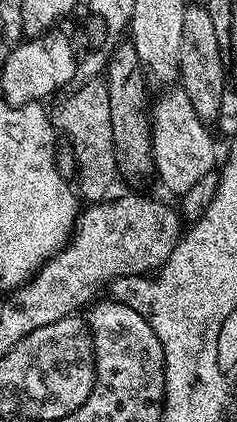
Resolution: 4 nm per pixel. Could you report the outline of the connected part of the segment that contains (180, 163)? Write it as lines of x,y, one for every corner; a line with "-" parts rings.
182,88
175,89
166,91
157,102
155,99
150,110
150,117
152,119
152,155
156,165
155,177
160,178
161,184
173,196
179,196
186,193
201,176
213,173
215,166
212,165
216,162
216,146
212,143
211,136
208,135
209,127
190,105
190,96
186,96
186,92

